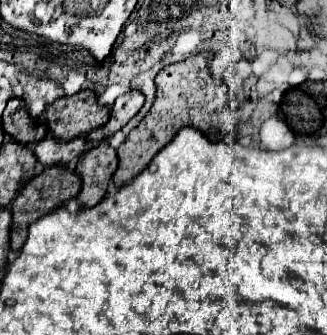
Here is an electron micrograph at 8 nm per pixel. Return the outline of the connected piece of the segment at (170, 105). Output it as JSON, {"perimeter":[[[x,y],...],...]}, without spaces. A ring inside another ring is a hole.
{"perimeter":[[[201,51],[193,57],[187,57],[179,63],[167,65],[157,73],[157,97],[151,111],[143,117],[143,121],[127,135],[127,139],[117,149],[119,167],[113,175],[115,185],[121,187],[137,173],[141,173],[149,161],[161,151],[171,137],[185,125],[197,127],[209,141],[221,141],[227,135],[227,127],[223,121],[223,111],[233,105],[235,97],[223,81],[215,81],[209,71],[209,63],[213,59],[213,51]]]}

